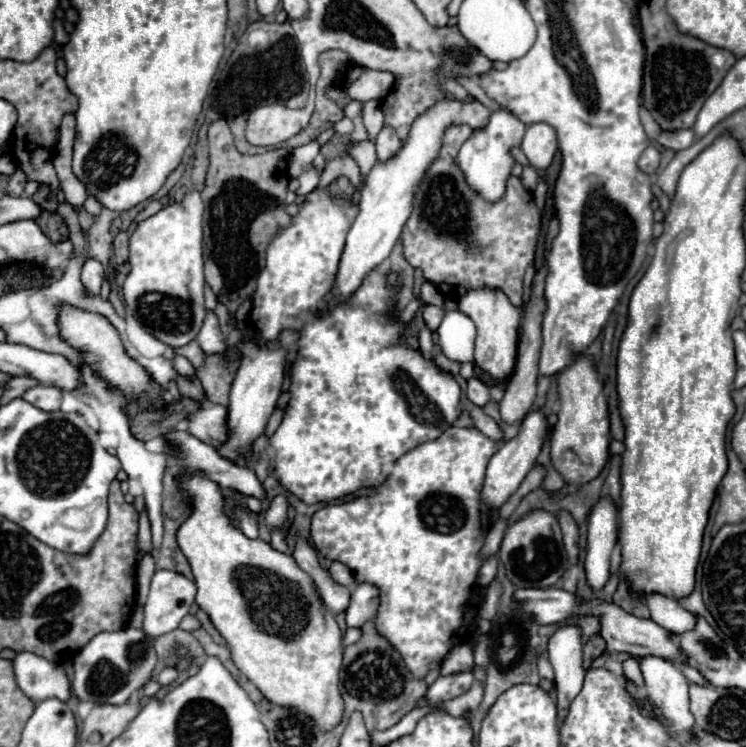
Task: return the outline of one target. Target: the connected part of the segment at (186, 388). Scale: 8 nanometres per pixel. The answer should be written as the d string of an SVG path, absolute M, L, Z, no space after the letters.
M178 376L176 384L178 384L178 390L180 390L182 396L186 396L186 398L198 402L198 404L206 404L206 392L204 392L204 388L202 388L202 384L196 376L194 378Z

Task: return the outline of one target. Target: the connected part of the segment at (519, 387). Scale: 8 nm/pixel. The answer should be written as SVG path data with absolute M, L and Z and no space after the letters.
M540 268L534 276L534 284L532 284L532 296L526 308L526 314L522 318L522 336L520 336L520 344L518 344L518 362L514 368L512 378L508 380L504 398L500 400L500 418L506 424L516 424L522 422L524 416L530 412L534 400L536 400L536 380L538 380L538 358L540 358L540 346L542 346L542 314L544 314L544 276L546 276L546 268Z

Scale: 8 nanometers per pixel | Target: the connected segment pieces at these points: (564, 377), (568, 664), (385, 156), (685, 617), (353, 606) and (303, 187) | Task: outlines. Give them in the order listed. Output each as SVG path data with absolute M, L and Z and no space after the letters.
M578 356L568 368L560 372L558 390L562 408L558 412L558 422L550 432L550 458L552 466L560 472L566 484L580 488L594 480L608 460L608 404L596 368L592 360L584 356Z
M562 626L548 642L548 660L556 674L558 692L558 724L564 724L570 702L578 696L586 670L582 668L580 628Z
M382 128L380 134L378 134L378 138L376 138L376 154L378 154L378 160L380 162L390 160L392 156L396 156L400 152L400 148L402 148L402 142L394 134L394 130Z
M650 594L646 596L646 604L650 608L652 620L660 624L662 628L670 630L672 634L684 634L694 630L696 626L696 616L684 610L676 600L662 596L662 594Z
M356 584L350 596L350 606L346 610L346 626L360 628L364 622L372 620L378 608L378 588L370 584Z
M316 168L306 170L306 172L298 178L300 188L296 190L296 194L298 194L298 196L306 196L306 194L310 194L310 192L318 186L318 180L320 180L320 174L316 172Z

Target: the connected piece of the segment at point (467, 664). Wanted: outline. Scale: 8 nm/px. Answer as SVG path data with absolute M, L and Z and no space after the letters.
M462 644L456 646L446 660L442 662L442 670L440 676L452 676L452 674L460 674L460 672L470 672L474 670L474 662L472 662L472 648Z

